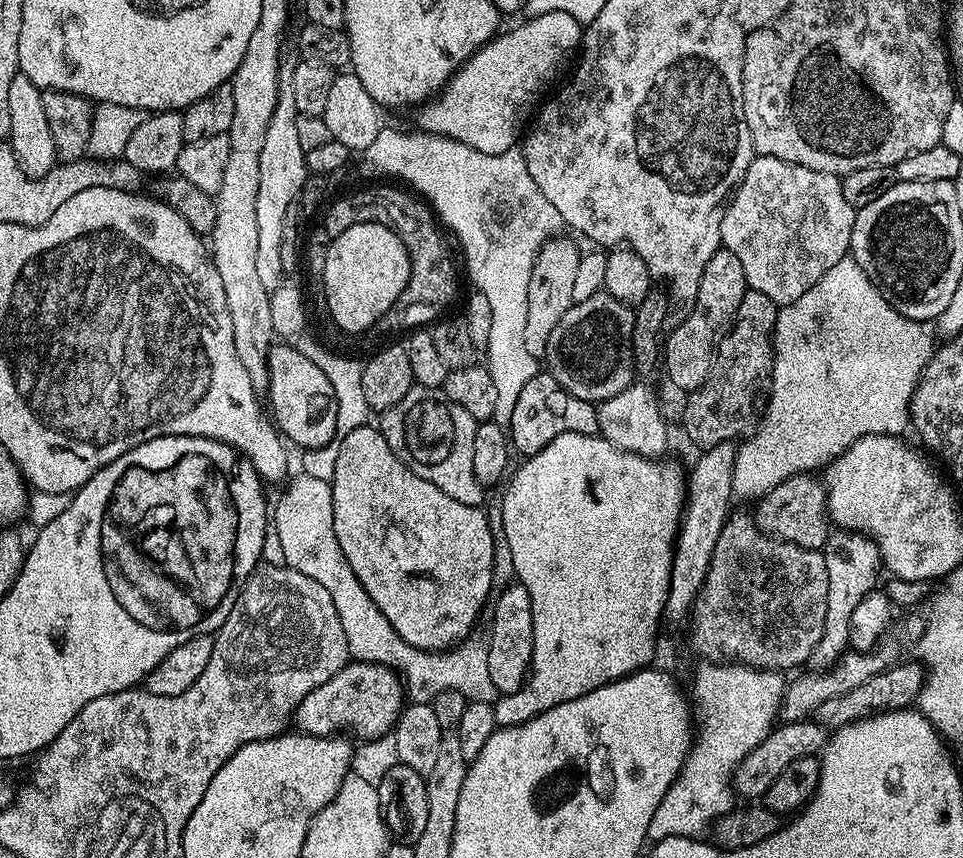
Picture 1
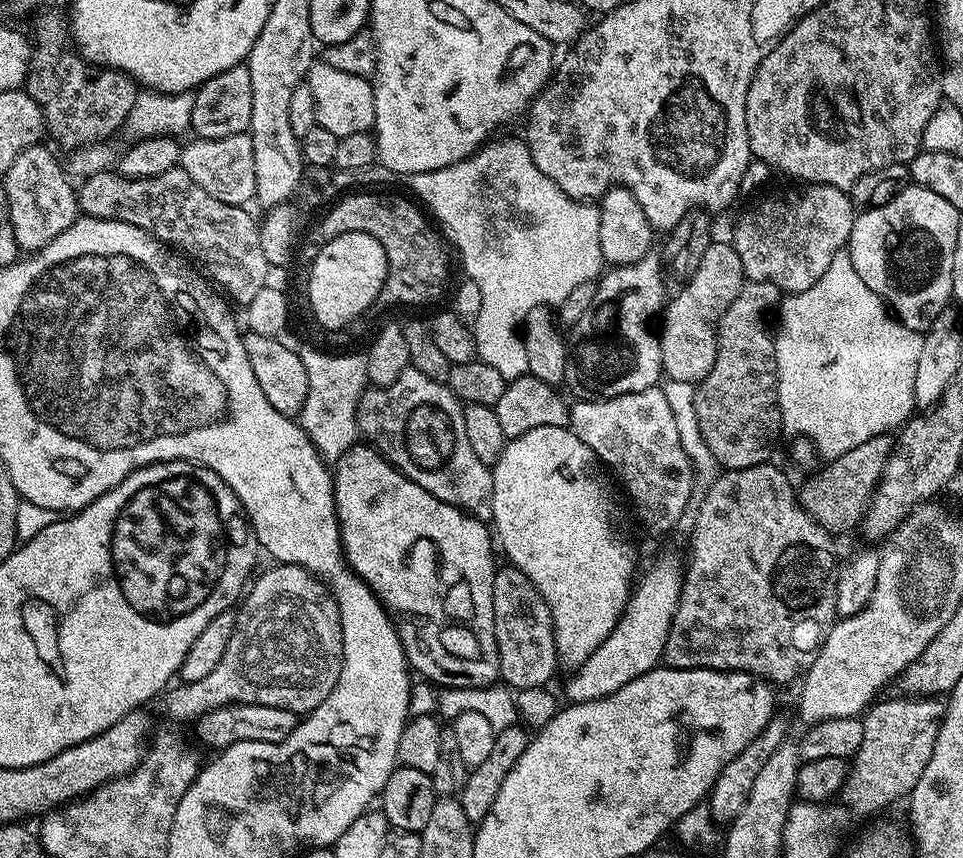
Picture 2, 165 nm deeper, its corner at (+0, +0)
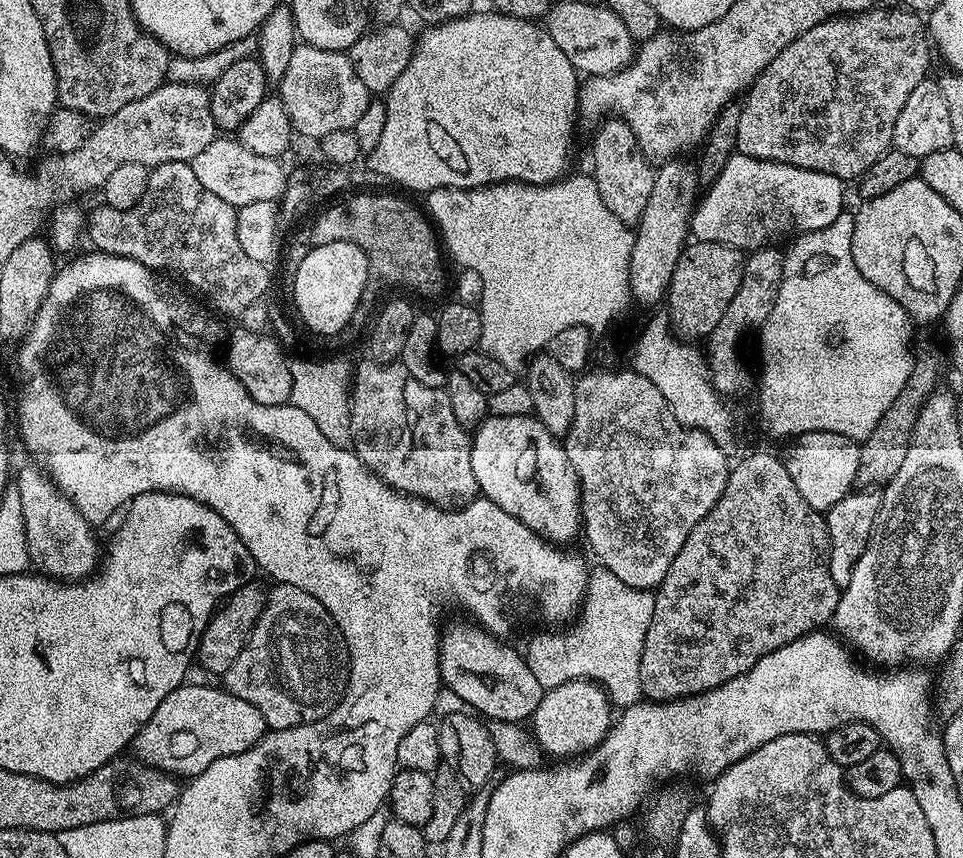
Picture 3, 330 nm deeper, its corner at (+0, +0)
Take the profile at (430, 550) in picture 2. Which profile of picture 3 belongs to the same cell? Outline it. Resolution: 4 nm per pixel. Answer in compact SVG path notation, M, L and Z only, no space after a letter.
M467 622L468 624L456 624L453 628L445 627L440 637L440 679L443 687L449 688L459 695L465 702L470 702L471 706L474 706L474 710L481 717L487 718L488 720L505 720L506 722L524 722L531 717L534 710L538 710L538 702L542 702L544 697L545 688L539 685L538 678L534 675L533 671L528 667L525 657L515 652L510 645L504 644L505 642L501 637L494 636L492 633L487 632L484 628L480 627L475 622Z

